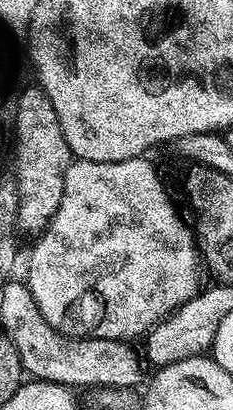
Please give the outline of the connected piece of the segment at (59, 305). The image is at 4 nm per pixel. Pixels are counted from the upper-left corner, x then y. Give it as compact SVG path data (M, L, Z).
M149 158L124 160L123 162L91 162L90 160L74 159L67 170L67 178L63 182L63 198L59 202L59 210L45 231L36 237L37 245L29 256L29 277L27 283L31 294L35 294L37 309L64 336L86 336L87 338L111 338L112 340L136 341L136 336L144 337L150 329L156 327L161 320L169 317L177 308L197 295L202 287L201 272L203 261L198 251L194 229L181 221L161 176Z

